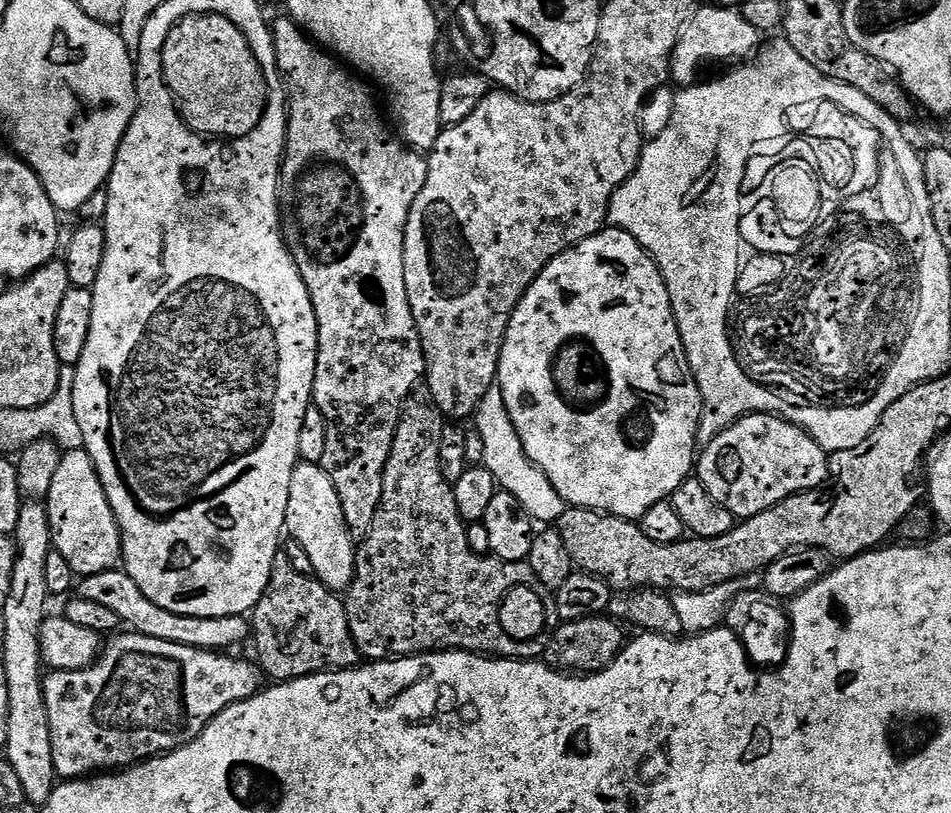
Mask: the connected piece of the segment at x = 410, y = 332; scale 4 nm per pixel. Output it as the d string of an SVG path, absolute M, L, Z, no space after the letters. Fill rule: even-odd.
M283 19L271 21L276 72L284 75L285 82L283 83L286 85L288 98L288 141L284 147L284 165L280 168L280 219L284 243L287 244L302 274L302 282L306 282L306 290L310 294L310 302L314 306L318 326L318 350L316 351L316 373L314 374L312 399L315 408L322 410L322 418L326 418L326 454L322 454L319 465L326 470L326 474L334 482L334 490L338 490L338 502L342 502L342 514L346 518L346 526L350 530L352 539L359 542L366 538L374 522L374 514L378 514L378 506L382 502L382 478L386 470L386 462L390 458L396 427L400 421L400 409L426 376L422 342L418 334L418 326L414 322L414 314L410 310L410 298L406 294L404 227L408 221L408 211L412 208L414 198L418 198L418 194L422 194L422 186L426 186L428 162L416 149L408 147L403 140L399 139L397 133L389 125L389 129L384 125L383 118L376 113L376 100L368 93L367 86L369 85L363 79L353 75L335 55L329 54L323 47L313 43L295 20Z

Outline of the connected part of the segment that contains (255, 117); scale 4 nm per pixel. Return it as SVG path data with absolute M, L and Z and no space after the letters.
M198 12L182 18L164 43L162 70L184 123L205 138L237 140L250 134L264 116L269 77L258 66L246 34L230 18L213 12Z

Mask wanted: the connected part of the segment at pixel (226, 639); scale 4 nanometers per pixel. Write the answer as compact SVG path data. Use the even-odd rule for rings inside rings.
M119 567L106 570L102 574L90 574L83 577L78 584L78 594L90 602L99 602L109 610L118 614L121 625L131 631L162 638L162 642L178 642L191 648L207 648L209 650L236 650L244 639L253 635L252 625L247 615L227 616L226 618L194 618L182 614L170 614L170 610L162 610L155 602L150 602L142 590L138 590L138 582L130 578L130 574Z

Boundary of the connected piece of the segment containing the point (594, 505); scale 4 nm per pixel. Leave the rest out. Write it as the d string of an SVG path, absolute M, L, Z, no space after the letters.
M605 227L597 236L586 238L581 244L575 244L570 250L558 254L558 258L551 260L542 274L538 274L530 290L526 290L522 302L518 302L508 323L500 355L498 387L514 422L514 430L518 430L518 438L522 438L526 454L543 470L546 478L550 478L550 484L554 490L558 490L558 494L562 494L565 505L589 508L623 520L639 522L650 506L658 506L658 502L671 498L674 490L678 490L678 486L693 475L698 460L696 435L702 414L698 382L690 370L690 362L678 334L666 282L646 249L621 228Z

